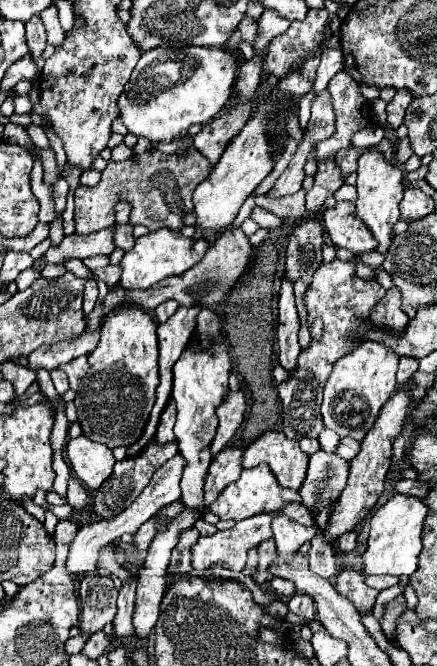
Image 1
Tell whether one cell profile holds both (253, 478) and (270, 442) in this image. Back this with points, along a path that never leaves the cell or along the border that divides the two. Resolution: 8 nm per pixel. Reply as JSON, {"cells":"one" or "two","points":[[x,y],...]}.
{"cells":"two","points":[[243,469],[251,469],[260,465],[260,463],[267,463],[272,473],[276,476],[278,483],[283,488],[298,492]]}

